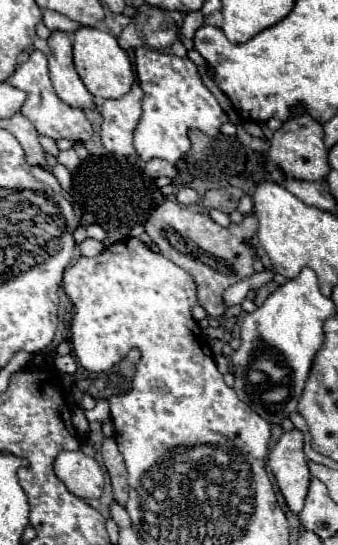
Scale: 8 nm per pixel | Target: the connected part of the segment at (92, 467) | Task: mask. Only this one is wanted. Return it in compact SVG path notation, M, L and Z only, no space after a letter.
M61 451L55 459L55 473L81 499L99 499L103 493L105 477L99 463L81 451Z

